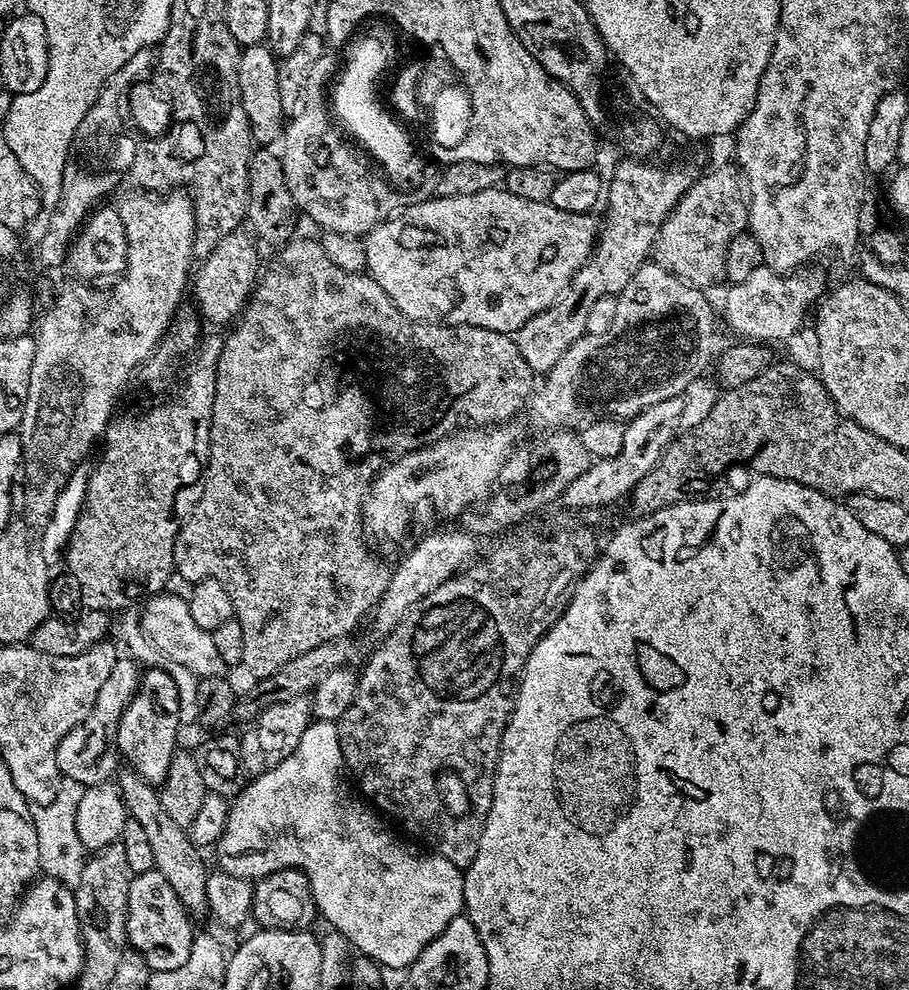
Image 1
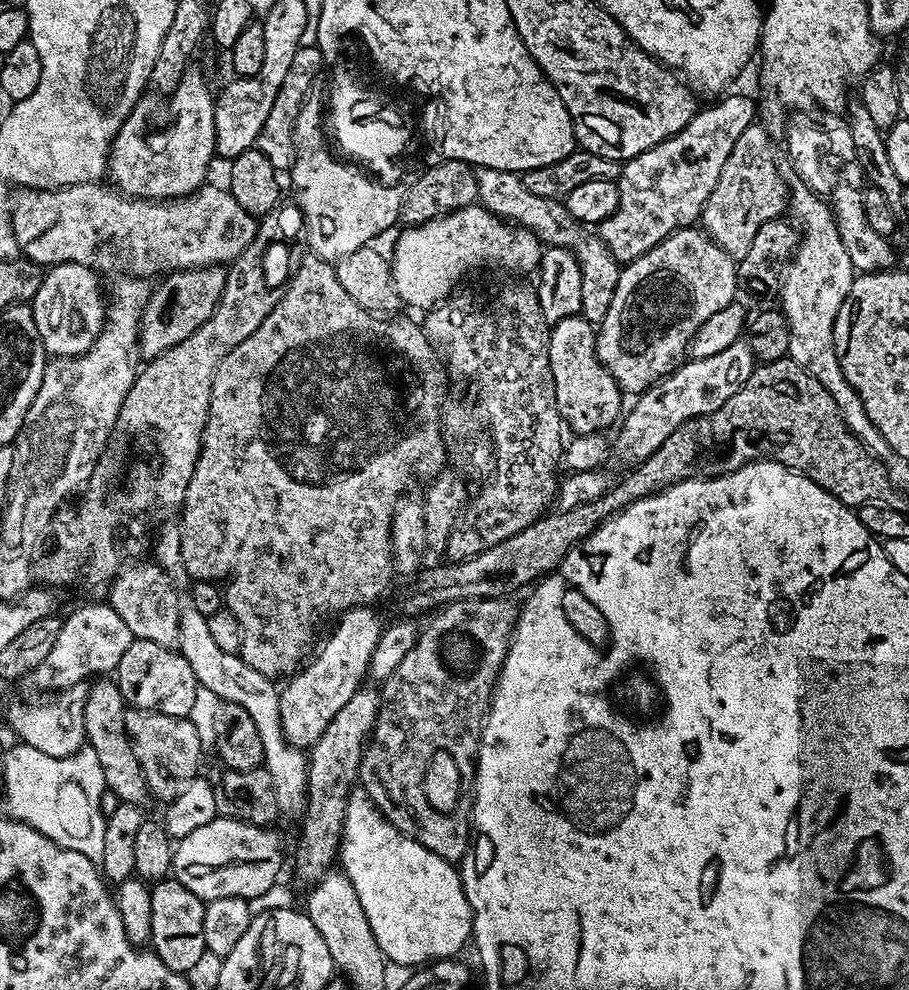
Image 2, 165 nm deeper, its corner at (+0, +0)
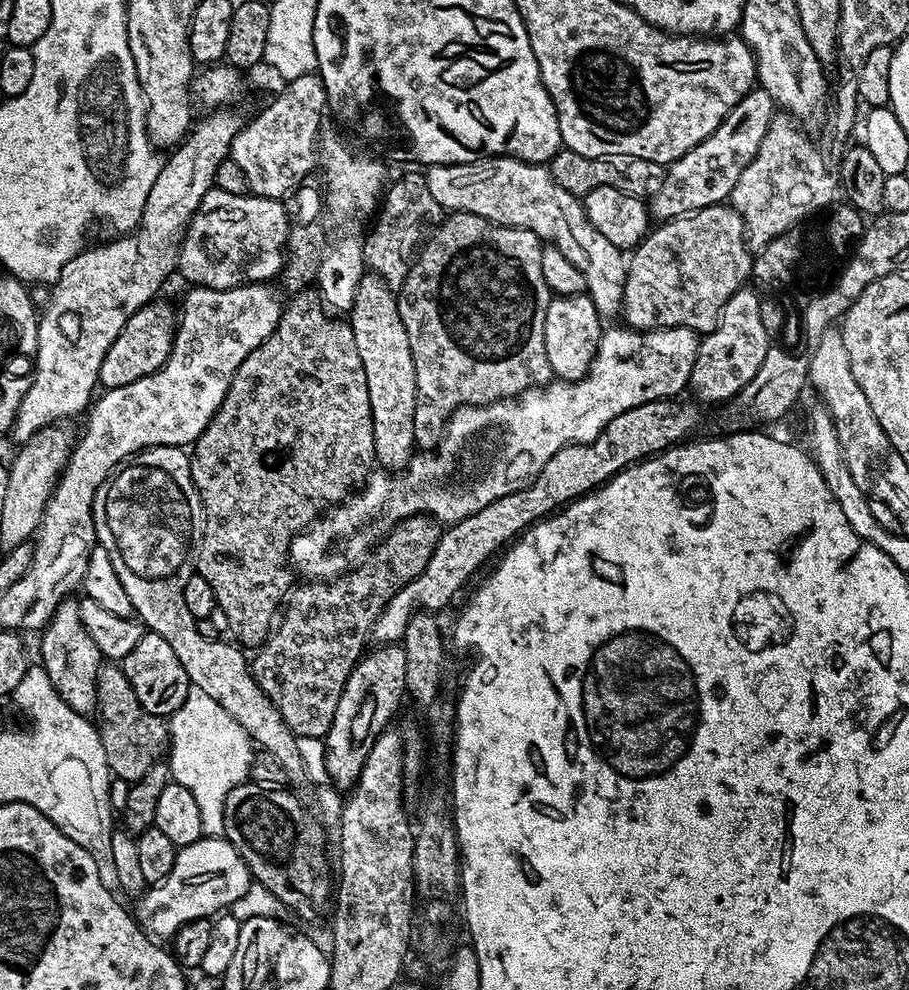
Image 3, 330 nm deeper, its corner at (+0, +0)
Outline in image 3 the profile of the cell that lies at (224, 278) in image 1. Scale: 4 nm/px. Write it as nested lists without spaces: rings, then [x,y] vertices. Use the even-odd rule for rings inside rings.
[[[153,302],[142,306],[122,326],[122,334],[114,338],[114,346],[106,350],[106,358],[102,358],[100,367],[101,389],[107,390],[118,386],[130,386],[130,382],[138,382],[138,378],[154,374],[166,362],[172,352],[172,343],[176,337],[178,312],[168,304]]]

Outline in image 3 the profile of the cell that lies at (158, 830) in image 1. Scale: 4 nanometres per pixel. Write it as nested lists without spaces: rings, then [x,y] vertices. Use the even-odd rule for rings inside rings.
[[[65,600],[39,636],[39,663],[46,670],[54,690],[58,690],[66,706],[70,706],[78,714],[91,717],[98,708],[98,674],[102,667],[102,657],[98,642],[94,642],[92,634],[86,630],[86,626],[82,626],[80,600]]]

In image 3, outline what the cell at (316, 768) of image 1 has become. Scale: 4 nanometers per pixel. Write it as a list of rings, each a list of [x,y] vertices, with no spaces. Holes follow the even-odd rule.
[[[204,836],[198,842],[179,849],[174,858],[174,870],[161,884],[151,885],[139,897],[134,915],[141,928],[153,938],[171,938],[191,920],[215,917],[231,909],[238,898],[247,894],[253,883],[252,873],[234,846],[219,836]]]

